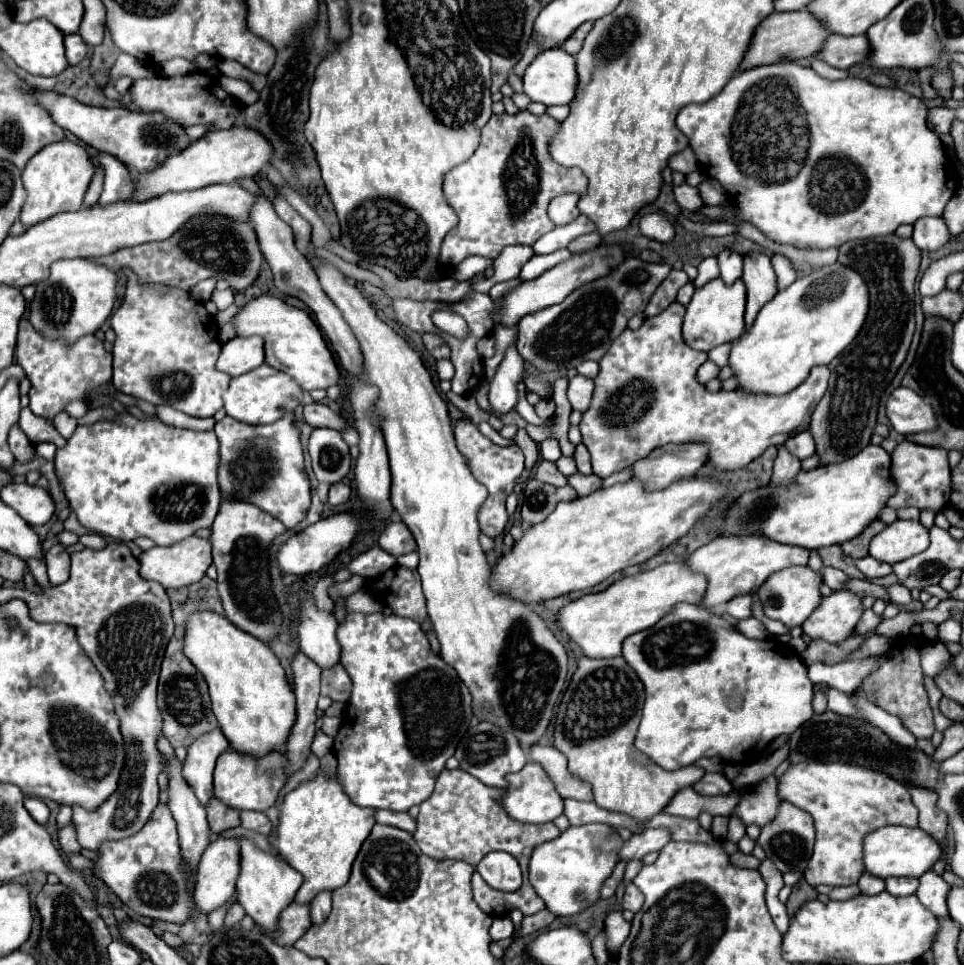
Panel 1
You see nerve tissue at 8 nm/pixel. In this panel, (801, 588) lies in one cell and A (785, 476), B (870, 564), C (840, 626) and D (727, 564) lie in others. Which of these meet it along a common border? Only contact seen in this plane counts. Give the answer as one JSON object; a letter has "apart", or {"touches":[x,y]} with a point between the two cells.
{"A":"apart","B":"apart","C":{"touches":[812,611]},"D":{"touches":[777,572]}}

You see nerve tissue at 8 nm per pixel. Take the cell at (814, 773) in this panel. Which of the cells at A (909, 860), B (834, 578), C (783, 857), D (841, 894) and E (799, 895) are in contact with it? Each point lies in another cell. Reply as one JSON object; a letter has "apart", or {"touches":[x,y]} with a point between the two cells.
{"A":{"touches":[875,830]},"B":"apart","C":{"touches":[813,827]},"D":{"touches":[836,886]},"E":{"touches":[809,884]}}

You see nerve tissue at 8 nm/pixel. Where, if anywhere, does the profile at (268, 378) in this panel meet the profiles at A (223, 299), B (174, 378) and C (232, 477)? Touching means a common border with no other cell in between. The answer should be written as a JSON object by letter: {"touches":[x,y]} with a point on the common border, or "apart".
{"A":"apart","B":{"touches":[224,391]},"C":{"touches":[256,423]}}

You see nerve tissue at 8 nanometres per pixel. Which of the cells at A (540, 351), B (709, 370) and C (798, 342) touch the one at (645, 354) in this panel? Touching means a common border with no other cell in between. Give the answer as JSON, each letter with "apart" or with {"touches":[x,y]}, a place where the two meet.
{"A":{"touches":[612,343]},"B":{"touches":[696,371]},"C":{"touches":[785,392]}}

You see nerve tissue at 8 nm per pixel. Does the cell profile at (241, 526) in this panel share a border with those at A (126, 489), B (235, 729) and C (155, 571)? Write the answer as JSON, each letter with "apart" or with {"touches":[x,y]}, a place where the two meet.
{"A":{"touches":[216,513]},"B":{"touches":[245,631]},"C":{"touches":[211,550]}}

